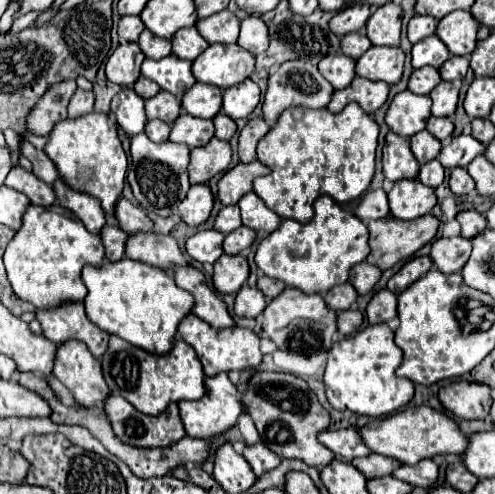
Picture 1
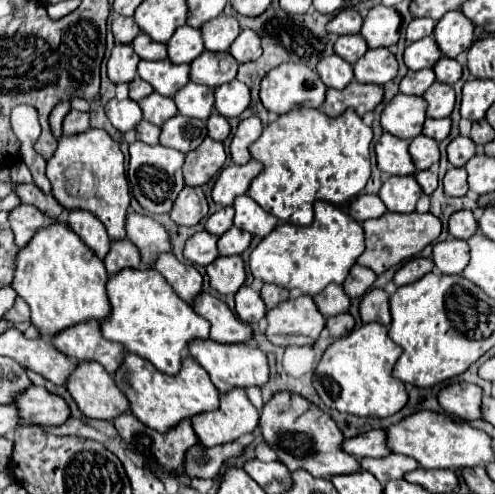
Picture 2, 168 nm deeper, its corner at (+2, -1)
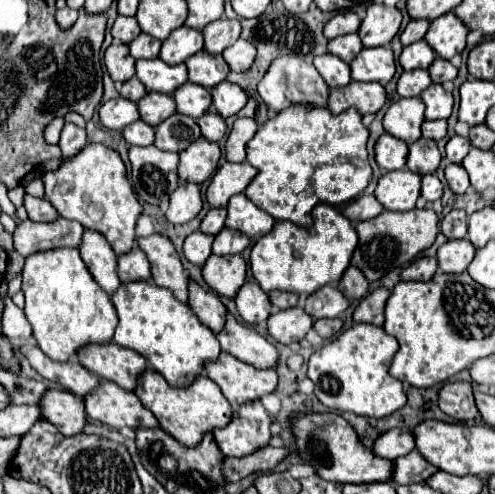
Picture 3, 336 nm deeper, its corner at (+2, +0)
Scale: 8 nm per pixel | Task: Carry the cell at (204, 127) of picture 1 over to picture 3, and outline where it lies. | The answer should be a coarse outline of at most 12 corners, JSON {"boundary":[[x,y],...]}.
{"boundary":[[173,114],[155,126],[159,150],[183,152],[201,136],[197,122]]}

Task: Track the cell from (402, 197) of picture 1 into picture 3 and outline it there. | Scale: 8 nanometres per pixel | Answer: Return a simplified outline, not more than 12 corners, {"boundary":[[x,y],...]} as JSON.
{"boundary":[[393,170],[379,178],[375,198],[385,210],[413,210],[421,176]]}

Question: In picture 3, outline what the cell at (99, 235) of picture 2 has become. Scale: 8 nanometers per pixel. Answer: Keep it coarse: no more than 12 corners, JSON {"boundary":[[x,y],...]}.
{"boundary":[[85,230],[79,252],[109,296],[121,286],[117,254],[105,236]]}

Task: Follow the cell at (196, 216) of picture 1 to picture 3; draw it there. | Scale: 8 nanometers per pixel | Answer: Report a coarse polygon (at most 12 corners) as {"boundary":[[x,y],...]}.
{"boundary":[[181,182],[165,216],[185,224],[199,214],[199,186]]}

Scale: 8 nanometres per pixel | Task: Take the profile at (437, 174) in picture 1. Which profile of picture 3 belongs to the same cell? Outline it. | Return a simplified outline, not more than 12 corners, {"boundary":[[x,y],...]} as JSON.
{"boundary":[[435,174],[423,176],[421,196],[435,202],[443,196],[443,186]]}

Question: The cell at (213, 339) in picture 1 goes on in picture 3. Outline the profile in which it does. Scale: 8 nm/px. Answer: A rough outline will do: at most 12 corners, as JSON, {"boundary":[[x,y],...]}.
{"boundary":[[225,352],[205,366],[235,410],[275,392],[275,370]]}

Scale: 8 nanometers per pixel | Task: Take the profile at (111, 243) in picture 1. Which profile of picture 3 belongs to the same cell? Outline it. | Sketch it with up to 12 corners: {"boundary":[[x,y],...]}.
{"boundary":[[137,246],[119,258],[121,282],[151,280],[151,266]]}

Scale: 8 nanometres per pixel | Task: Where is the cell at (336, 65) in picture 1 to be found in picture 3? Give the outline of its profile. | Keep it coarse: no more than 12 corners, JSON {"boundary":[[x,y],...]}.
{"boundary":[[333,54],[313,58],[329,88],[351,82],[349,64]]}

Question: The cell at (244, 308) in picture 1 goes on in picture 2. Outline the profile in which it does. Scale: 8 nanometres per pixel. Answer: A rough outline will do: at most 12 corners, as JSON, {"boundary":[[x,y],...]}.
{"boundary":[[247,287],[235,295],[235,311],[245,323],[257,323],[267,313],[259,293]]}

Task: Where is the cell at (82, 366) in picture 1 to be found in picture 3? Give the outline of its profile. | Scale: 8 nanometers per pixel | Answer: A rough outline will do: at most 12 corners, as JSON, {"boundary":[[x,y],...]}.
{"boundary":[[109,380],[85,396],[93,422],[121,428],[157,428],[133,392]]}

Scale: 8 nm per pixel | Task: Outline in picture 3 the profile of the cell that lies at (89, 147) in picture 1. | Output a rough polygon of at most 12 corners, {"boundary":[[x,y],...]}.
{"boundary":[[87,144],[55,172],[45,198],[59,216],[135,242],[143,206],[119,154]]}

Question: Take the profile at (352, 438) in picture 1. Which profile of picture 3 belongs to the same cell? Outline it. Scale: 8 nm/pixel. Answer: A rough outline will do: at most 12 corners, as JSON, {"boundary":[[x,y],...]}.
{"boundary":[[393,428],[375,442],[375,454],[397,460],[415,448],[413,432]]}

